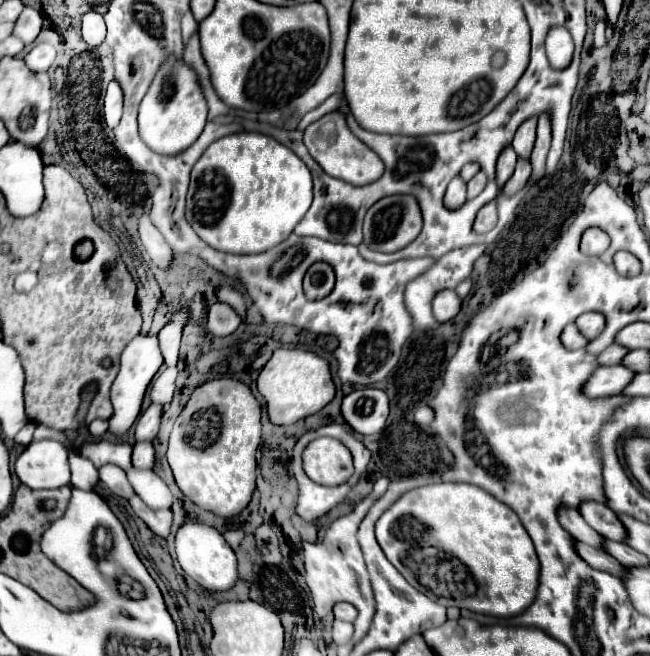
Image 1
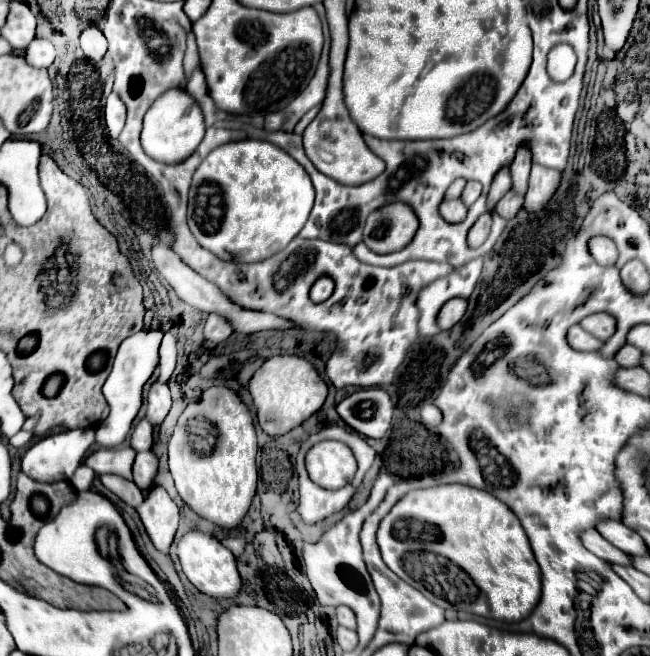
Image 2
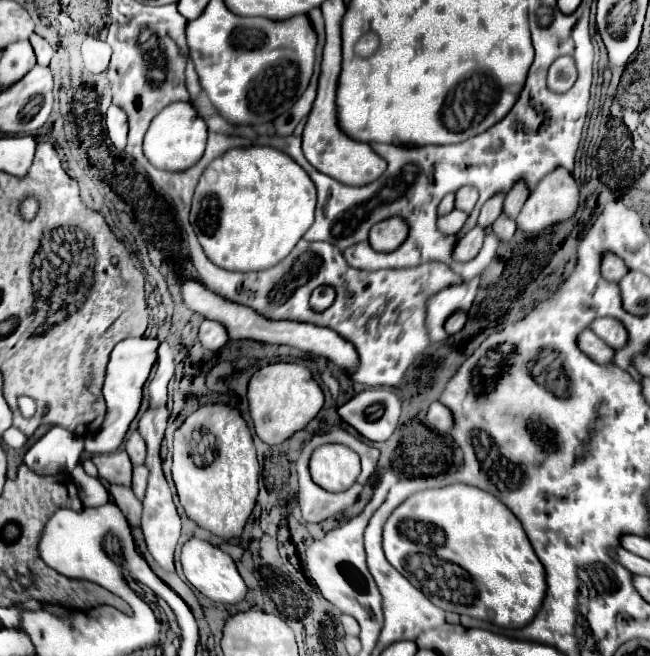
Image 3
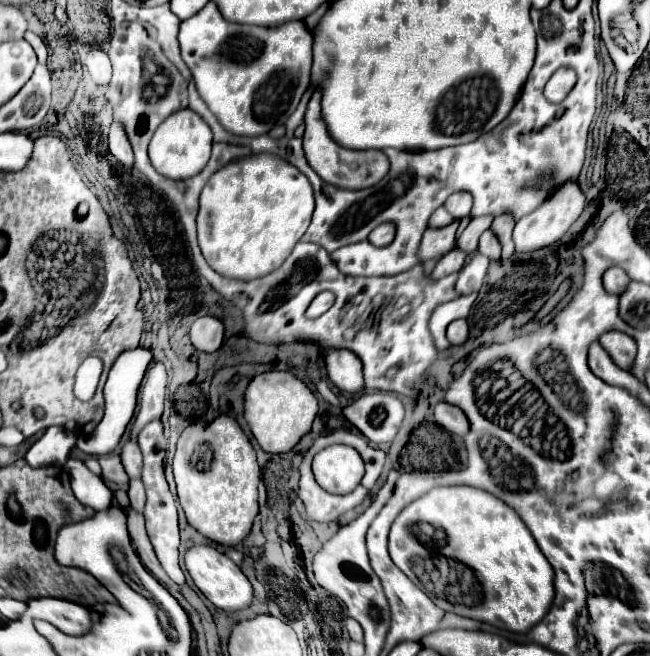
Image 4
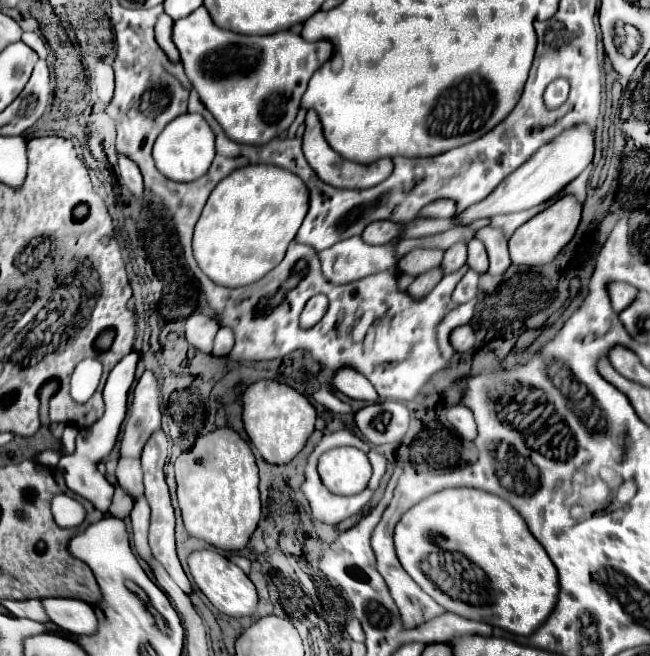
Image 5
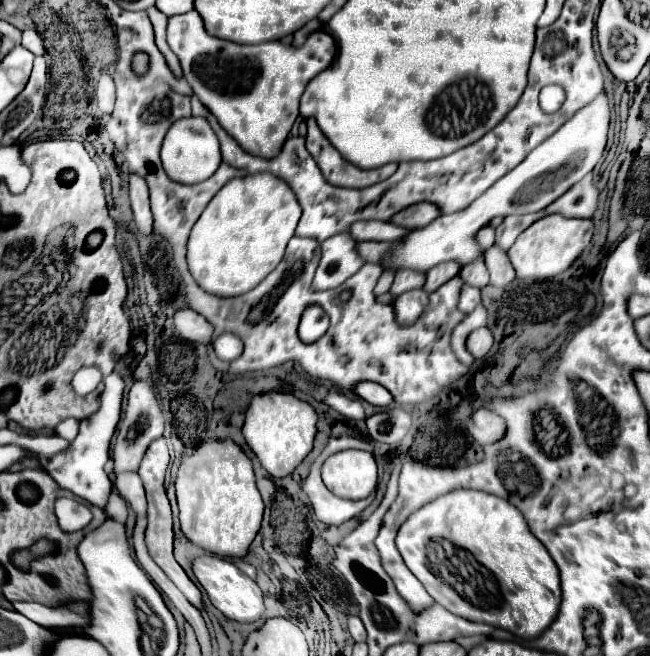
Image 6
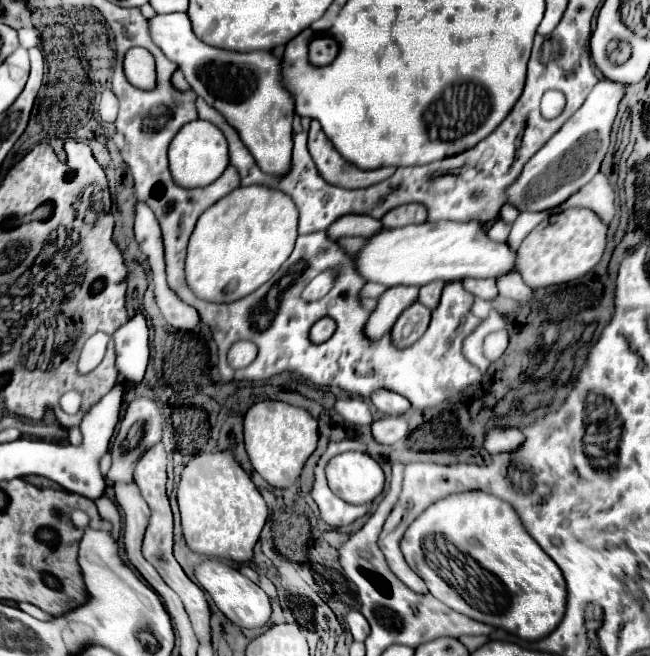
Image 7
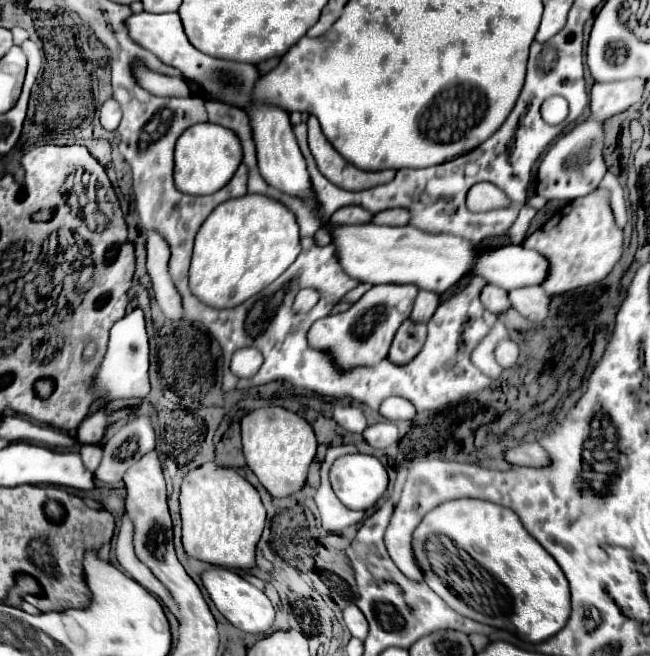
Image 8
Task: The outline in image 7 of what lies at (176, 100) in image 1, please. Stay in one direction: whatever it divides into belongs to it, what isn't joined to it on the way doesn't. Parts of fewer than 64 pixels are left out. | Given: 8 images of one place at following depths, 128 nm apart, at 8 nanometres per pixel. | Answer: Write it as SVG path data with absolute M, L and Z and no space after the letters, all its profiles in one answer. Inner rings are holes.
M194 120L174 136L168 150L168 160L172 178L182 188L206 188L214 180L218 180L218 176L222 176L222 172L230 164L226 138L222 136L222 132L218 132L218 128L214 128L214 124L208 124L206 120Z

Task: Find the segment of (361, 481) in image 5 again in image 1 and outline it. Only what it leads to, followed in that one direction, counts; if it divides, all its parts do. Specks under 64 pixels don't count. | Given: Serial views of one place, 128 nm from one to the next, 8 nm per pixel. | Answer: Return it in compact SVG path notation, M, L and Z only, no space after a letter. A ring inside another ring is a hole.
M318 438L310 442L302 460L304 472L312 480L318 480L318 484L344 484L354 472L350 450L334 438Z

